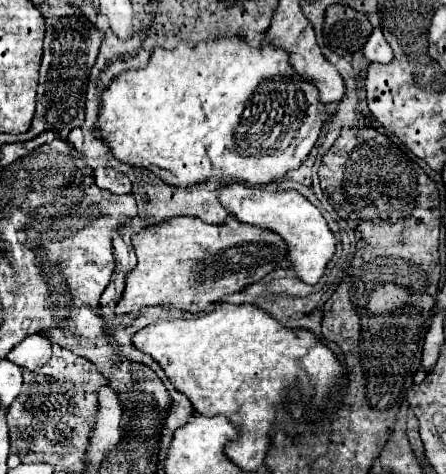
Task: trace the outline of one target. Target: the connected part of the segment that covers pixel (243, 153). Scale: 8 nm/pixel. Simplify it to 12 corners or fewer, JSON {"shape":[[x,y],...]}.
{"shape":[[155,47],[97,129],[169,185],[267,185],[327,109],[283,47]]}

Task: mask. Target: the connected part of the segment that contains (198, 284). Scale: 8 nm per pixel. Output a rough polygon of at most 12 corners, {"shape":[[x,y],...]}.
{"shape":[[173,217],[133,235],[115,313],[203,311],[289,267],[247,223]]}

